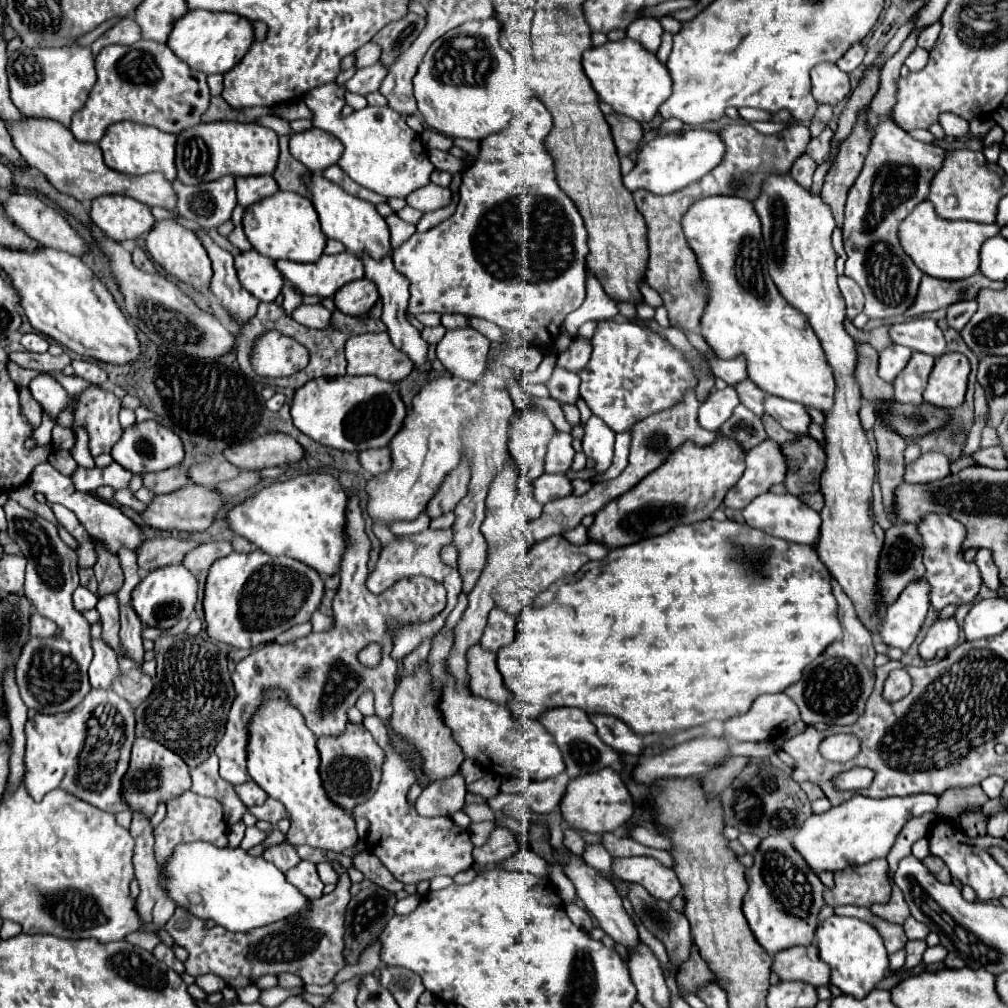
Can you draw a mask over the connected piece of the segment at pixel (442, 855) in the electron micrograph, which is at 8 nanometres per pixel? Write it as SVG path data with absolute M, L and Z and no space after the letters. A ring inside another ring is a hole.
M365 717L363 725L387 755L383 763L383 779L377 793L367 803L351 811L355 819L365 817L371 821L367 849L379 857L379 861L393 873L397 881L405 885L431 881L437 875L453 877L459 871L467 871L473 865L473 843L469 831L459 827L451 817L421 817L415 809L415 803L409 803L407 799L409 789L417 779L409 753L391 745L393 735L385 721L379 717Z

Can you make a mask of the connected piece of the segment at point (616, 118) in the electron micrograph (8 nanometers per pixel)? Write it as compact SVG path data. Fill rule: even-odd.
M611 113L605 117L605 121L611 127L611 135L613 135L613 141L615 141L619 155L629 155L629 153L637 151L641 131L633 119L625 119L623 115Z

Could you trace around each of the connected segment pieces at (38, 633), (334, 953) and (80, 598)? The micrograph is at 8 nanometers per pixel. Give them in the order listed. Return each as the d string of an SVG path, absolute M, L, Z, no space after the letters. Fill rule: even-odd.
M33 613L31 619L31 637L53 637L57 631L57 625L39 613Z
M333 861L332 867L339 874L339 882L333 893L323 895L321 899L313 901L311 913L305 917L285 919L279 923L271 923L271 927L257 927L255 931L247 933L233 933L219 925L207 927L207 923L185 911L185 907L177 907L173 917L167 921L165 931L189 951L185 965L185 973L197 977L203 973L219 975L229 987L241 989L251 985L257 977L267 973L293 973L303 979L305 985L327 985L333 977L345 967L345 909L351 899L351 879L345 867ZM267 967L267 971L265 971Z
M77 587L77 591L73 593L73 603L75 603L75 609L83 613L83 611L89 611L89 609L95 609L97 597L91 591L87 591L85 587Z

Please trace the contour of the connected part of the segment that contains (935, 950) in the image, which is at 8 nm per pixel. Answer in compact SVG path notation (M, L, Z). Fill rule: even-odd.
M937 945L937 947L929 947L929 949L925 951L923 961L925 961L925 963L933 963L933 961L943 961L945 957L947 957L947 951L945 951L941 945Z

